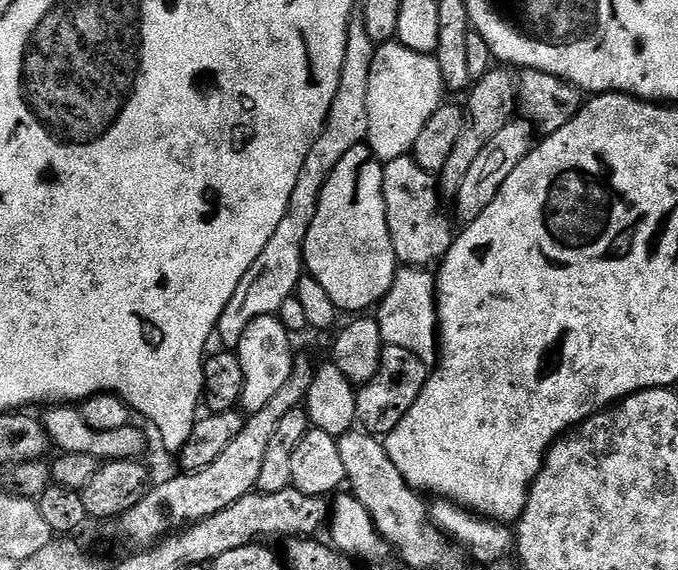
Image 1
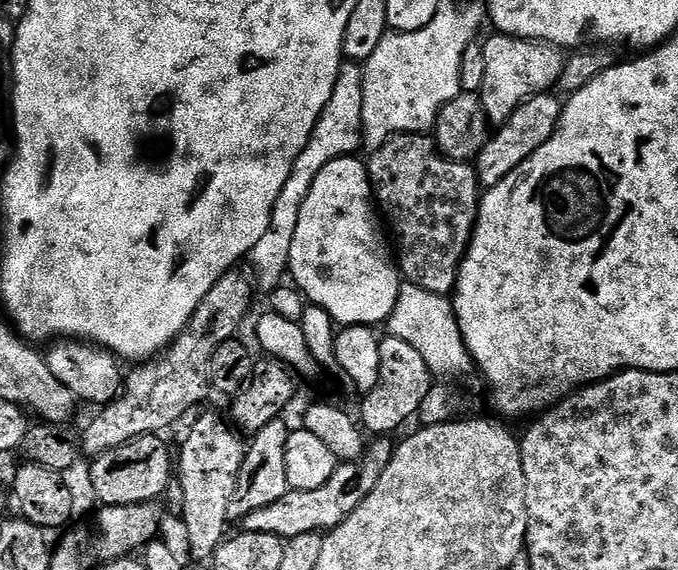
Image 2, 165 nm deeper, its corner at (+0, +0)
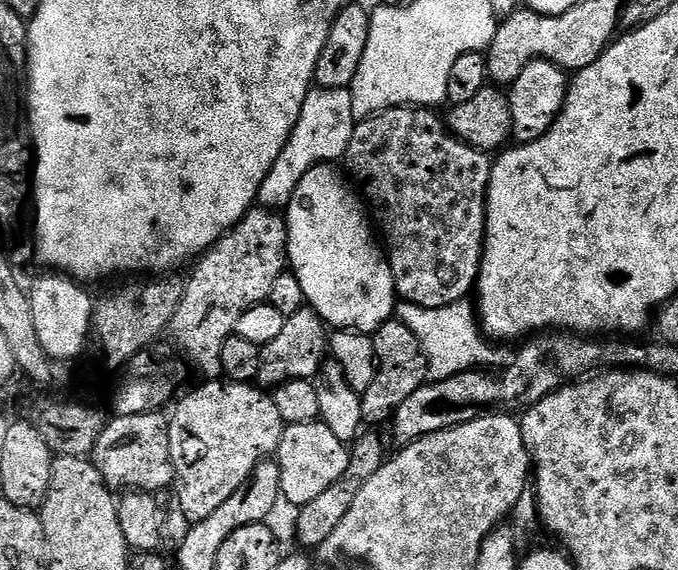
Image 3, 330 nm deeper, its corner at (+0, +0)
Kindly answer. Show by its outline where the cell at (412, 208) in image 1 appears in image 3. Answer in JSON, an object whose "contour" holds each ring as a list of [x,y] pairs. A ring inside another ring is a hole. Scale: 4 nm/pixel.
{"contour":[[[409,106],[407,108],[388,108],[384,112],[369,116],[367,120],[361,120],[357,123],[354,134],[350,138],[350,146],[342,158],[343,163],[348,163],[349,173],[347,172],[347,175],[351,177],[354,184],[354,179],[356,179],[357,185],[355,184],[355,187],[362,193],[363,199],[366,201],[367,211],[370,213],[379,235],[382,237],[382,244],[386,249],[388,265],[394,278],[397,297],[403,303],[417,304],[427,308],[450,306],[454,302],[465,299],[475,289],[476,280],[480,276],[480,259],[484,253],[484,227],[488,217],[488,183],[490,182],[493,165],[489,153],[480,152],[477,148],[472,148],[468,144],[457,140],[449,132],[447,123],[441,117],[439,120],[435,116],[436,114],[431,108]]]}

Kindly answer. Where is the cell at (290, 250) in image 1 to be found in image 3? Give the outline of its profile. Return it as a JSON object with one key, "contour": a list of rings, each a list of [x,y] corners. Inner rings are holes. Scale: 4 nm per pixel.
{"contour":[[[313,87],[306,102],[302,102],[302,114],[282,154],[278,154],[278,162],[274,162],[270,174],[266,174],[266,182],[262,182],[258,197],[259,207],[269,210],[287,209],[294,190],[298,190],[298,182],[306,178],[311,168],[325,162],[336,162],[344,157],[357,123],[349,89]]]}

